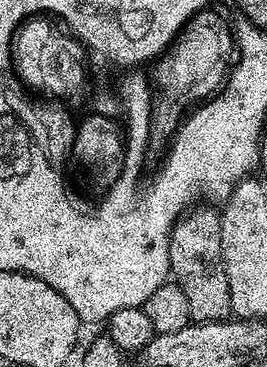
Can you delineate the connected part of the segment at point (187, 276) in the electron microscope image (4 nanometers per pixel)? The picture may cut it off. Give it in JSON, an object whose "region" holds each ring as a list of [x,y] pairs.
{"region":[[[197,204],[192,208],[185,210],[184,214],[177,219],[173,226],[173,231],[170,232],[170,271],[172,281],[179,284],[179,288],[183,288],[183,293],[187,295],[187,304],[191,304],[191,319],[193,322],[223,322],[233,314],[231,308],[231,284],[227,284],[227,272],[223,264],[223,256],[221,255],[221,215],[215,209],[208,210],[207,207],[201,206],[205,204]]]}

